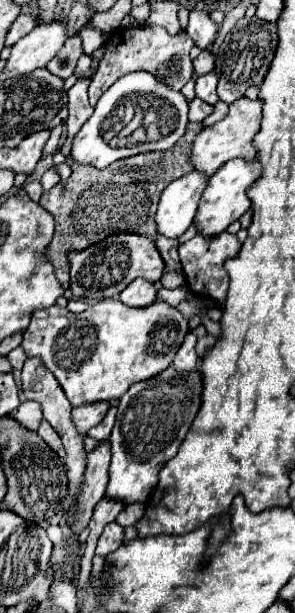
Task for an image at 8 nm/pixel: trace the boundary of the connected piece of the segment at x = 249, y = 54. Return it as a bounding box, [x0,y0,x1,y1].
[216,17,278,103]

